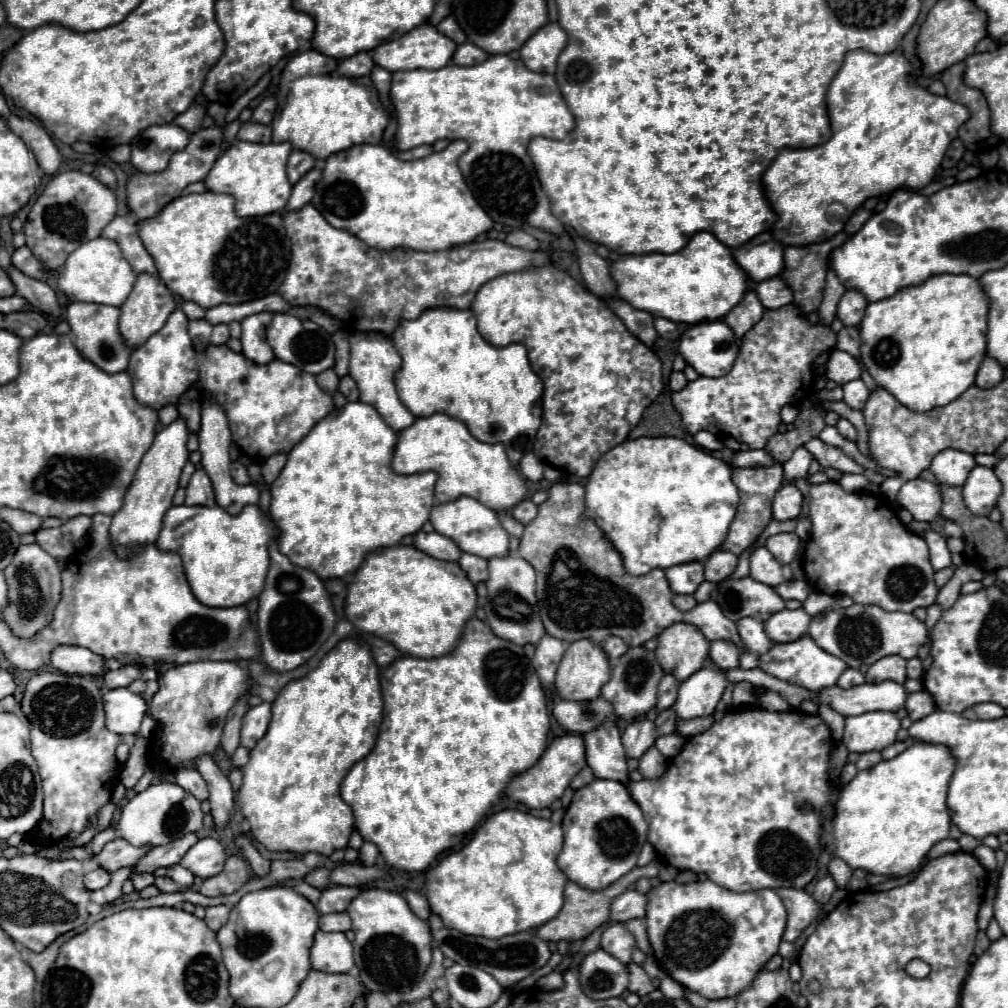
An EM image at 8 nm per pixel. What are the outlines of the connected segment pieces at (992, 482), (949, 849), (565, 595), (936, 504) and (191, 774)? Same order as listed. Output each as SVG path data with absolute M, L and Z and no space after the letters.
M976 466L970 472L968 480L964 482L962 490L964 490L964 502L970 508L970 512L978 516L988 516L998 496L1002 494L1002 484L992 468Z
M946 838L946 840L938 842L938 844L936 844L936 846L930 850L928 858L938 858L938 856L942 856L942 854L954 854L954 852L960 852L960 846L958 846L958 842L956 842L956 840L950 840L950 838Z
M558 482L550 488L550 496L544 504L538 506L538 516L526 524L526 530L520 540L518 556L526 558L536 570L536 596L540 606L540 616L546 626L546 632L560 640L582 640L590 638L594 642L604 642L606 636L614 634L626 640L628 646L640 646L650 638L656 638L664 628L672 626L674 622L686 622L696 626L708 640L732 640L740 646L740 636L736 632L736 624L730 622L720 606L714 600L706 600L696 604L694 610L680 612L672 604L672 592L668 580L660 568L648 572L644 576L632 576L626 572L622 564L620 552L612 546L606 534L596 526L592 518L584 516L584 486L578 482Z
M914 478L900 488L896 504L906 508L914 516L914 520L934 522L940 516L942 496L936 484L926 482L922 478Z
M178 768L174 772L174 780L178 786L182 786L184 790L192 792L198 800L206 800L208 798L208 786L204 782L204 778L198 774L198 770L190 770L190 768Z

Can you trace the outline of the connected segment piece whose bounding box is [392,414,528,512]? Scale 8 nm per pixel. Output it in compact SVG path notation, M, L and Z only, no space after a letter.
M446 414L416 418L412 426L398 434L392 470L398 474L418 474L428 470L438 472L436 498L440 502L472 496L496 512L512 510L528 492L524 476L520 474L518 466L508 460L502 444L484 444L476 440L460 420Z

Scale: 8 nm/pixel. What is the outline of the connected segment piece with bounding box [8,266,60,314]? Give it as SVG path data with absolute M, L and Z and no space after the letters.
M14 266L8 268L8 274L10 274L10 278L12 278L14 286L16 286L16 294L24 296L32 306L36 306L36 308L40 308L42 312L48 312L48 314L58 314L60 312L58 302L56 302L56 294L46 282L24 276Z

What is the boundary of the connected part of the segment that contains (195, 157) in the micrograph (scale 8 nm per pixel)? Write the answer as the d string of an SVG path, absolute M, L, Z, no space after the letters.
M216 124L210 128L202 128L190 136L190 142L186 148L172 154L170 164L164 172L158 172L158 174L136 172L136 174L132 174L126 182L126 204L128 204L128 210L132 212L134 220L140 222L140 220L154 218L168 202L178 198L188 184L204 180L206 174L210 172L210 166L216 162L216 158L222 152L222 146L224 146L222 134L224 134L224 128L216 126Z

